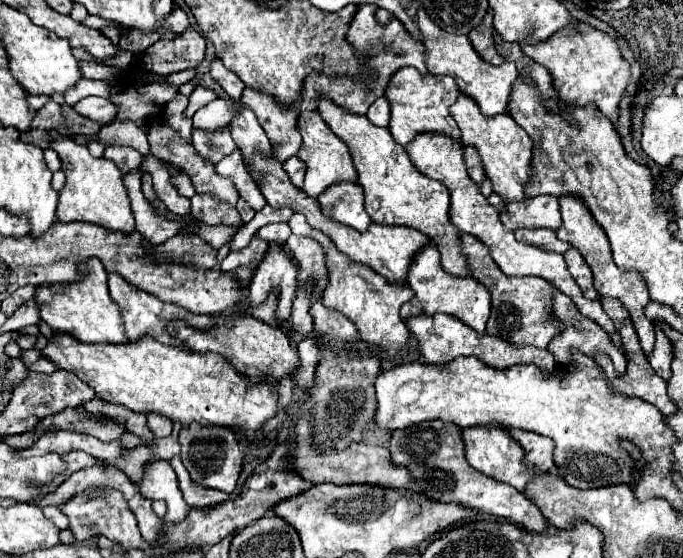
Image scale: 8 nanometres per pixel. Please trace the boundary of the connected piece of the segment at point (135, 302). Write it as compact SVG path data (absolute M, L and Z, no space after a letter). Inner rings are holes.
M109 273L109 295L111 299L119 305L119 311L121 311L121 319L123 319L123 325L125 325L125 335L129 337L129 341L137 341L139 337L143 335L151 335L153 339L157 339L159 343L163 345L183 345L179 339L173 339L169 333L167 333L167 323L173 321L173 319L183 319L187 325L195 327L195 329L209 329L213 323L217 323L217 317L213 315L193 315L173 303L165 303L161 299L157 299L155 295L151 293L145 293L141 289L137 289L135 285L127 283L119 273Z

